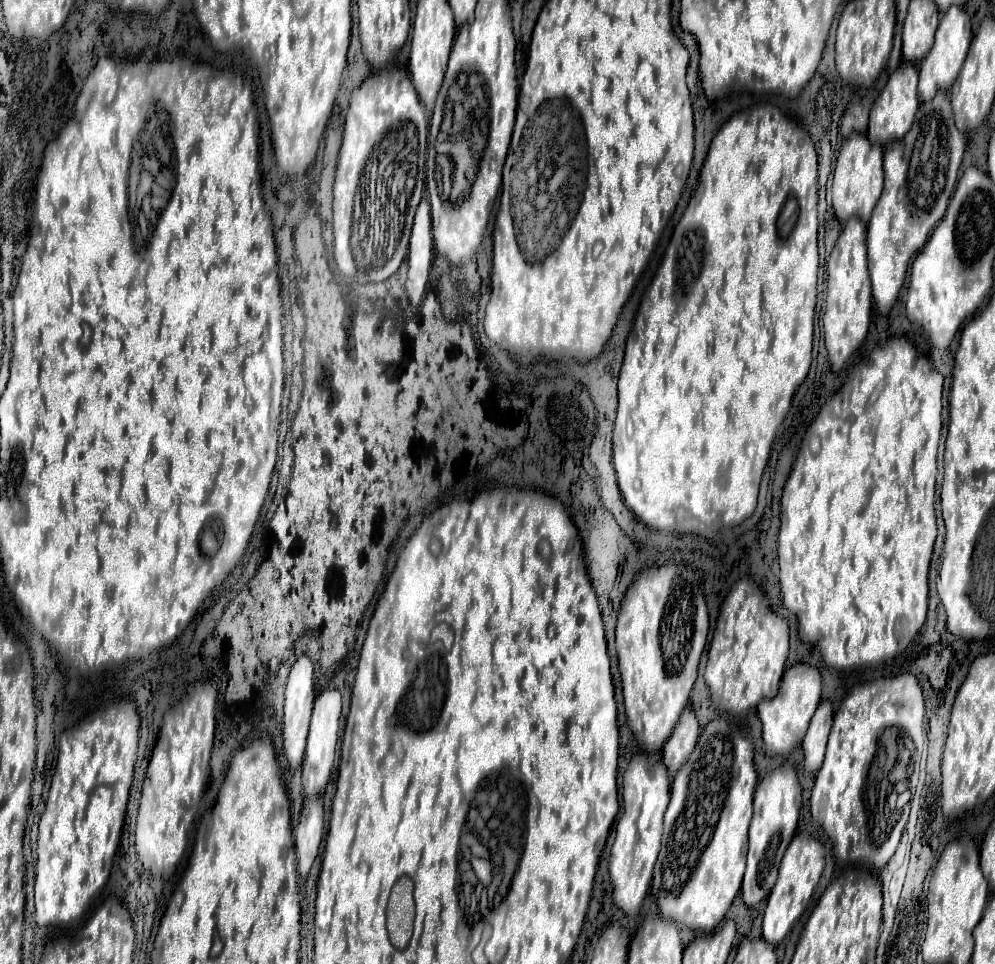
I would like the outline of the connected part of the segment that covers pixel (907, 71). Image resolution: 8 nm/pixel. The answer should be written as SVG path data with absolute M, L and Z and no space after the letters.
M902 62L896 72L890 74L884 90L878 94L878 98L872 104L870 120L868 120L868 138L878 144L888 144L894 140L904 138L904 134L910 130L914 114L920 106L918 100L918 70L912 62Z

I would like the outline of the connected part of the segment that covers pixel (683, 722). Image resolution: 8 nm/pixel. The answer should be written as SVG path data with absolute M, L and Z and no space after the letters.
M686 708L682 712L676 728L672 730L672 736L668 738L668 742L662 748L662 762L666 764L670 776L676 776L676 772L684 764L684 760L692 754L698 734L700 734L700 726L698 726L696 714L692 708Z

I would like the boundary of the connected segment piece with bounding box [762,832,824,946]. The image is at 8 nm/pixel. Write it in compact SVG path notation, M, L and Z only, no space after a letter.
M798 832L792 838L788 850L784 852L784 858L782 858L780 870L778 870L778 880L768 896L768 904L766 904L766 912L764 912L764 920L762 920L762 938L768 944L776 946L790 932L794 922L806 910L808 900L822 876L822 870L824 870L824 844L816 838L812 838L810 834Z

